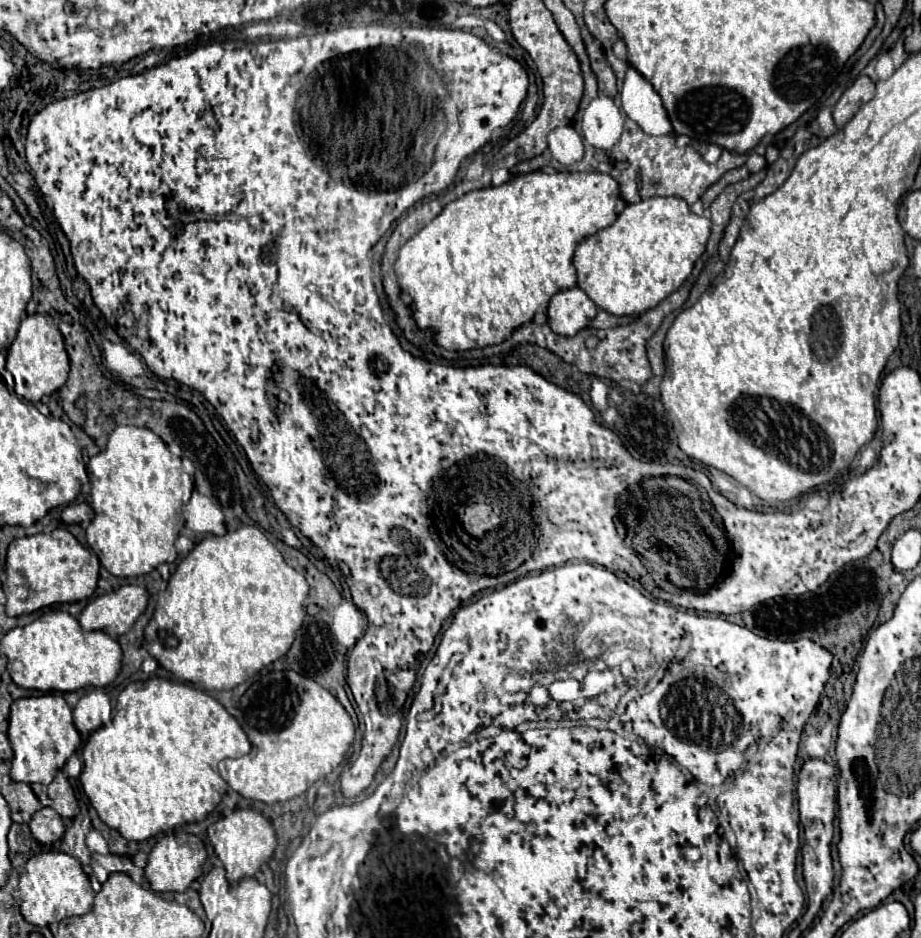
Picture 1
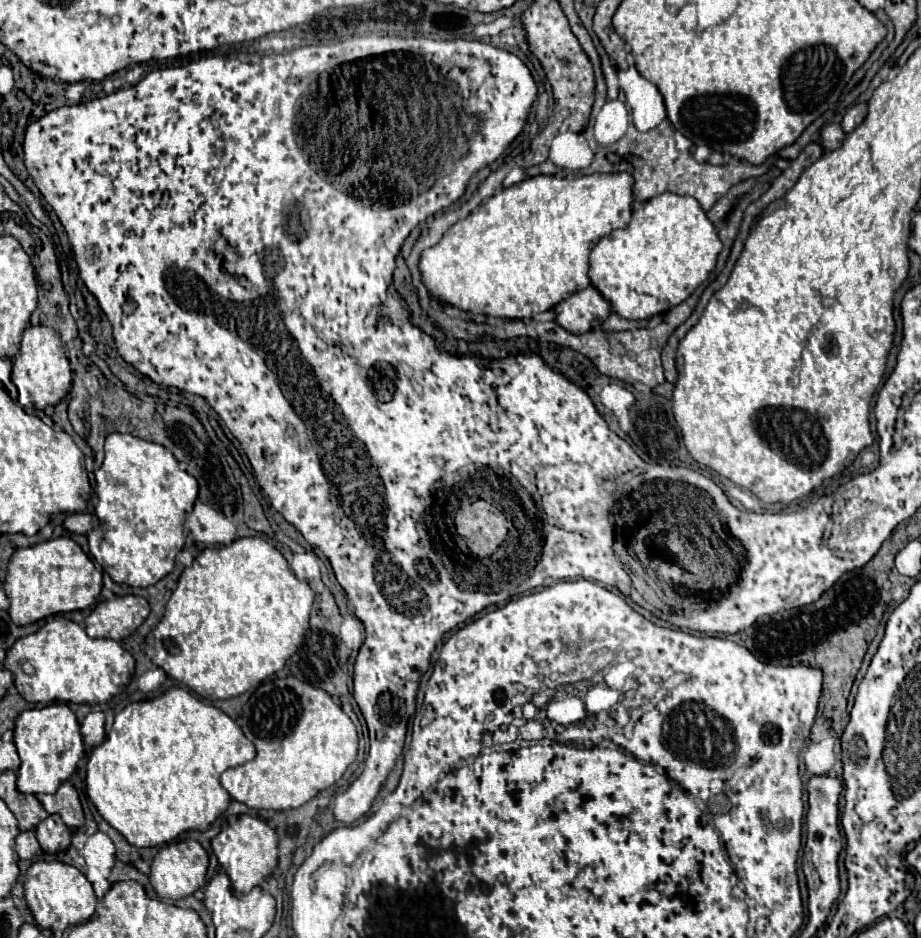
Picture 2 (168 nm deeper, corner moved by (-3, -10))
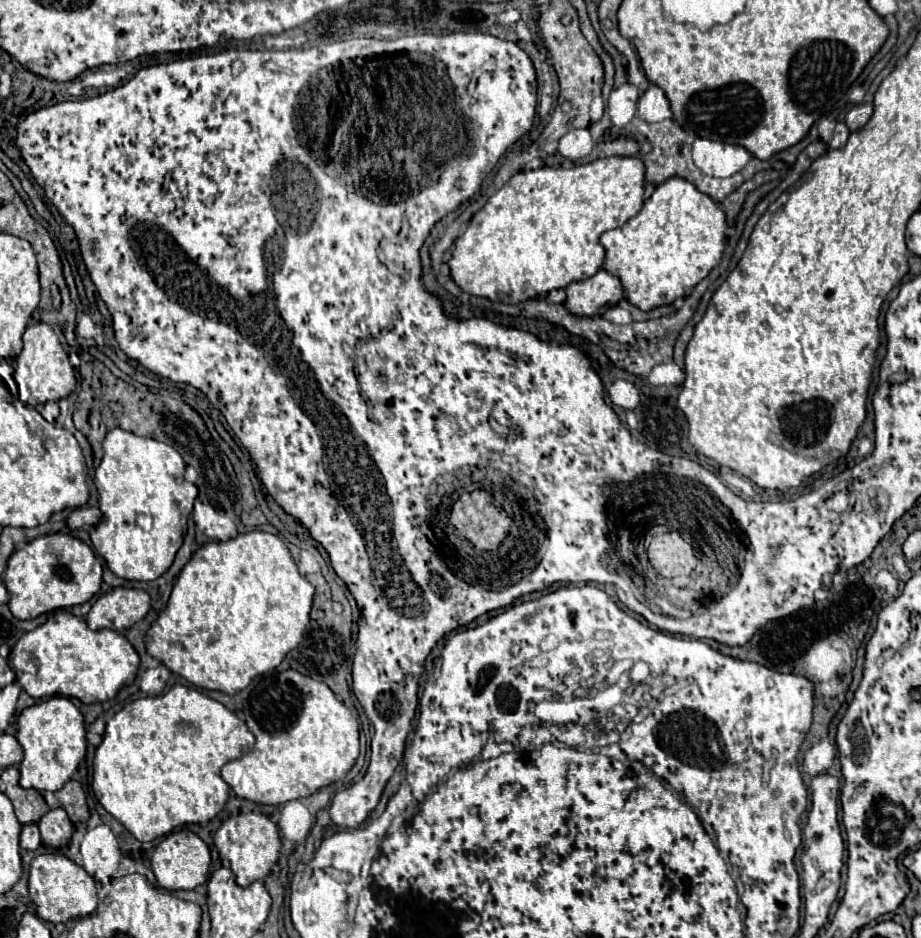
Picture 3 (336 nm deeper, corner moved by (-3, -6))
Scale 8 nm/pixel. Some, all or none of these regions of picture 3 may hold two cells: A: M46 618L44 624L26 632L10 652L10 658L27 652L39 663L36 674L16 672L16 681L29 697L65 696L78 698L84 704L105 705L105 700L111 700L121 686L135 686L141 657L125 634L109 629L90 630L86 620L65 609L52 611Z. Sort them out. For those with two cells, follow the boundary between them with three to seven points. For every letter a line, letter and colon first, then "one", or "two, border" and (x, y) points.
A: one

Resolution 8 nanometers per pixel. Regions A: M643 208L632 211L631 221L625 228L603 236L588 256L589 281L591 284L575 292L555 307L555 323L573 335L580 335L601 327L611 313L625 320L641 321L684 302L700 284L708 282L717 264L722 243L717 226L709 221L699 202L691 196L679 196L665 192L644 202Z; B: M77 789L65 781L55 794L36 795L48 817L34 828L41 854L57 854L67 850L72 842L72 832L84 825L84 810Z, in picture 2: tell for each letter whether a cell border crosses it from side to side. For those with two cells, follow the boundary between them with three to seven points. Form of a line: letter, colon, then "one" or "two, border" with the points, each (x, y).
A: two, border (590, 285), (600, 293), (610, 306), (612, 312)
B: two, border (48, 815), (55, 813), (72, 830)

